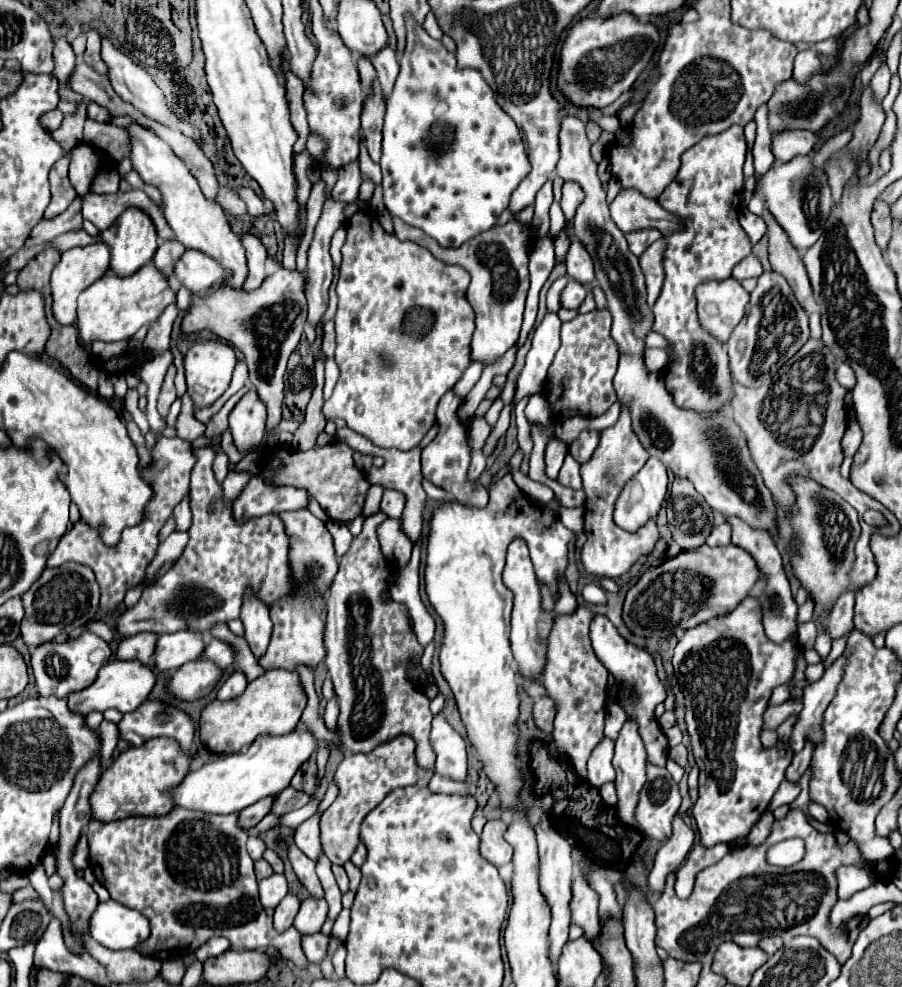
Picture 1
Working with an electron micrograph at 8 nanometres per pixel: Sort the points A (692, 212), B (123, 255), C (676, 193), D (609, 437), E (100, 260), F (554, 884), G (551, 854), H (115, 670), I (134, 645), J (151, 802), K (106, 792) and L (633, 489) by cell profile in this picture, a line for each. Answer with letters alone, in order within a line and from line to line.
A C
B
D
E
F G
H
I
J K
L

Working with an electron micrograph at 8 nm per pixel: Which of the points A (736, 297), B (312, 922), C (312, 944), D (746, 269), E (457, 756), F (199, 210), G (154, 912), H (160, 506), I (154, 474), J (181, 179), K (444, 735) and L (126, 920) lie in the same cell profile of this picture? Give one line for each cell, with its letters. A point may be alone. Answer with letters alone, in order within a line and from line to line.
A
B
C
D
E K
F J
G
H I
L

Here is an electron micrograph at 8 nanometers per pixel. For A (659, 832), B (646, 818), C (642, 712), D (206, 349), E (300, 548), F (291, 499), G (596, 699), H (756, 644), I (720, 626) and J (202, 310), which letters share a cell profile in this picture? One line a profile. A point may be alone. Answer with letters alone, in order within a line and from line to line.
A B
C
D
E
F
G
H I
J

